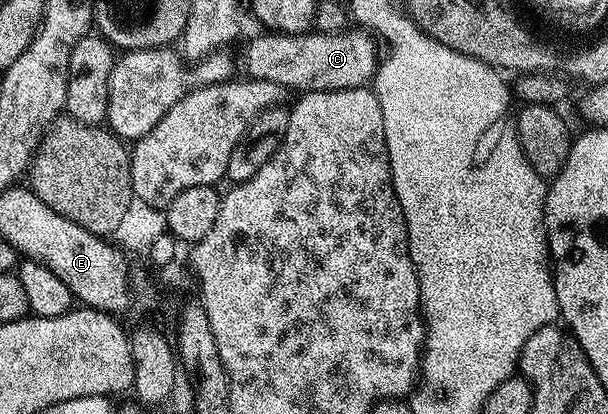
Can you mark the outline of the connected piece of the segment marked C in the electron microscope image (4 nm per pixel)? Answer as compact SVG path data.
M347 27L333 33L263 31L260 37L253 38L247 45L246 76L257 81L270 81L284 90L299 89L300 94L361 89L372 84L381 60L381 52L374 39L362 27Z

